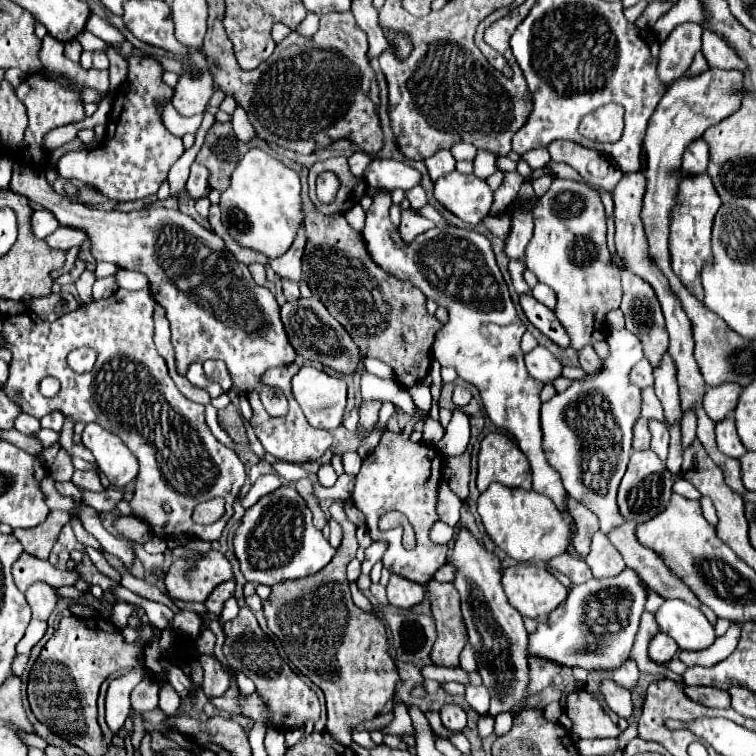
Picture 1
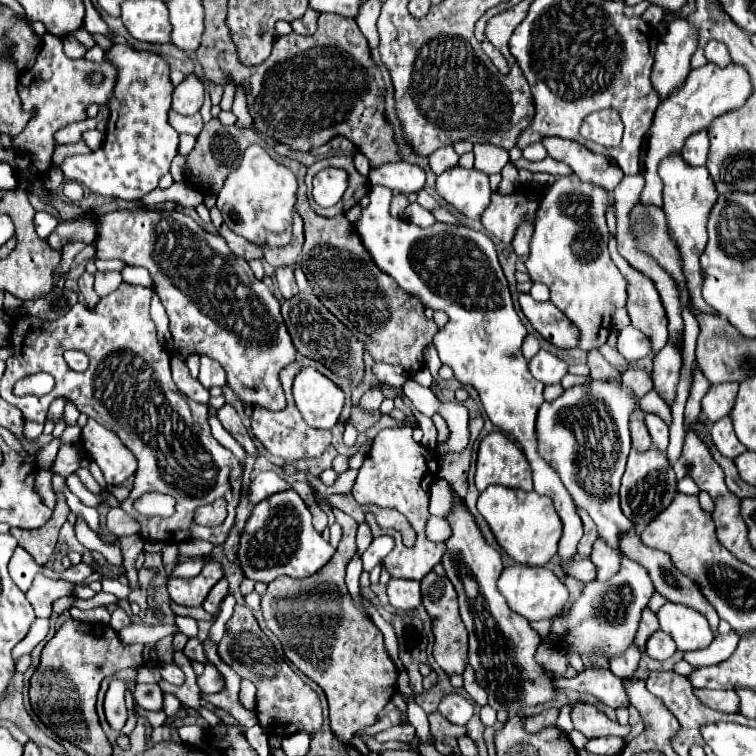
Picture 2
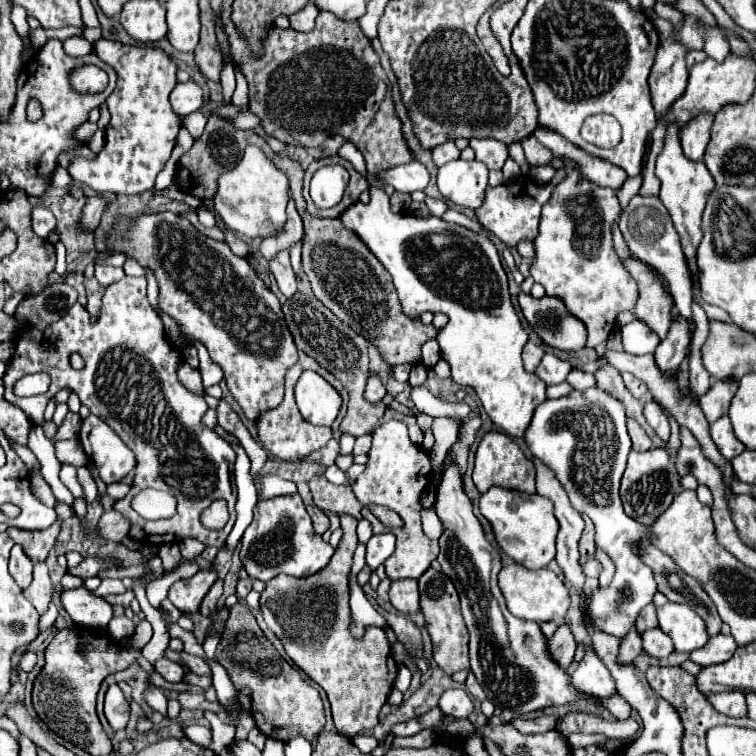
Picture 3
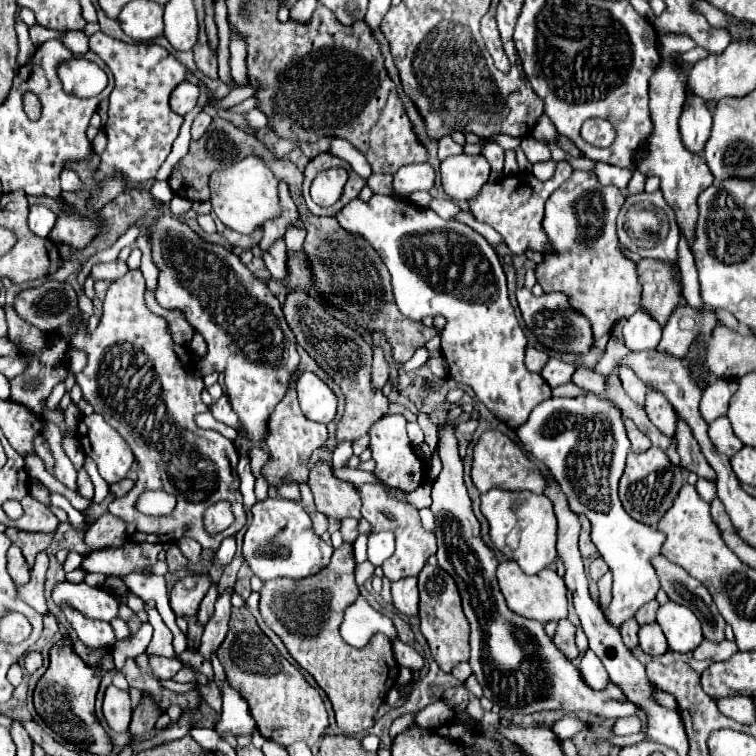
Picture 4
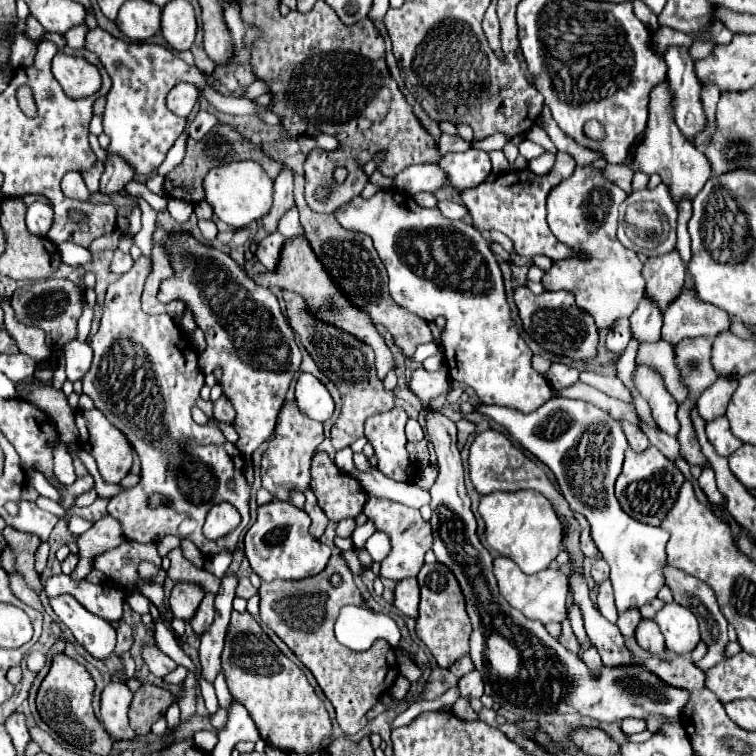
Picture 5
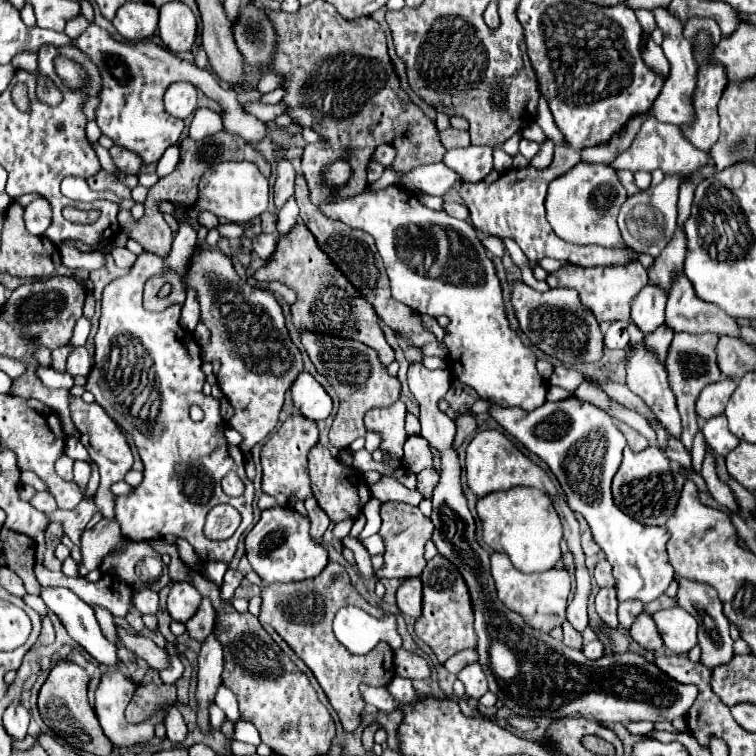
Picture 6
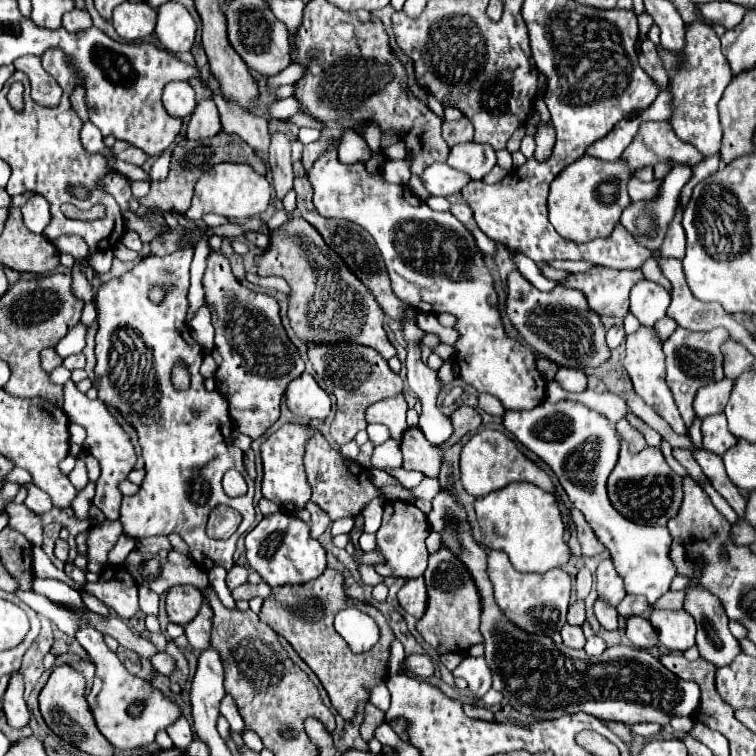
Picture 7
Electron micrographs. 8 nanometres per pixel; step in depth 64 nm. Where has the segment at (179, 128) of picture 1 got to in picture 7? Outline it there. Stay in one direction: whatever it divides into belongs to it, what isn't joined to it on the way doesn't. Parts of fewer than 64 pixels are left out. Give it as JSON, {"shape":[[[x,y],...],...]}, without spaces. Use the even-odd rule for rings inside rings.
{"shape":[[[204,98],[196,104],[188,128],[186,128],[186,138],[188,140],[200,140],[200,138],[210,138],[220,132],[220,114],[212,98]]]}

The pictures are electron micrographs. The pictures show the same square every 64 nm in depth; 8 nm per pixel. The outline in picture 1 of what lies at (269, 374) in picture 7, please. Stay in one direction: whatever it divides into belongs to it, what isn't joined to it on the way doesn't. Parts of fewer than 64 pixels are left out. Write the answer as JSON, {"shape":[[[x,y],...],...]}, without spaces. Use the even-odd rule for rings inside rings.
{"shape":[[[14,164],[12,172],[12,182],[10,190],[24,194],[28,200],[40,204],[42,208],[50,210],[60,224],[80,228],[88,232],[90,236],[90,246],[94,258],[100,262],[112,262],[120,268],[126,270],[138,270],[144,272],[150,280],[150,292],[158,304],[166,308],[166,316],[170,320],[170,330],[172,330],[172,346],[176,352],[176,368],[180,374],[186,374],[188,364],[192,362],[204,362],[210,358],[218,358],[226,362],[230,378],[234,388],[240,390],[240,394],[248,394],[256,390],[260,394],[260,400],[266,408],[266,412],[272,412],[272,416],[280,416],[288,412],[288,402],[282,390],[278,388],[268,388],[268,384],[260,384],[260,376],[268,368],[278,368],[284,364],[294,362],[296,350],[292,348],[282,320],[280,320],[280,306],[274,298],[274,294],[258,286],[246,264],[238,262],[224,246],[224,240],[216,236],[214,232],[202,228],[196,220],[190,216],[182,214],[180,210],[166,210],[166,208],[142,208],[142,210],[132,210],[132,212],[104,212],[98,208],[88,208],[76,200],[70,200],[62,194],[56,194],[54,188],[46,182],[46,168],[44,166],[32,166],[32,164]]]}

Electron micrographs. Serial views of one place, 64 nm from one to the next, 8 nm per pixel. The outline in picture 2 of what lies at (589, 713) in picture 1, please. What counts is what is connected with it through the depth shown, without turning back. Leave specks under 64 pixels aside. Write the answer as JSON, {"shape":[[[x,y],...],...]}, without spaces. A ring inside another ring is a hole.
{"shape":[[[574,704],[570,716],[574,722],[574,730],[580,730],[588,738],[600,738],[600,736],[626,738],[630,734],[628,724],[622,726],[618,722],[612,722],[606,714],[602,714],[598,708],[588,704]]]}

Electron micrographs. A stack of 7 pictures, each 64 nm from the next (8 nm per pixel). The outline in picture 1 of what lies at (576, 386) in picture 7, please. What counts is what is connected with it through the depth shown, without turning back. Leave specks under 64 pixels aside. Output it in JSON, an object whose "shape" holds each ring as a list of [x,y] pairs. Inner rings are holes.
{"shape":[[[536,346],[530,354],[526,354],[526,368],[532,378],[544,384],[552,384],[562,374],[564,366],[554,358],[552,352],[542,346]]]}

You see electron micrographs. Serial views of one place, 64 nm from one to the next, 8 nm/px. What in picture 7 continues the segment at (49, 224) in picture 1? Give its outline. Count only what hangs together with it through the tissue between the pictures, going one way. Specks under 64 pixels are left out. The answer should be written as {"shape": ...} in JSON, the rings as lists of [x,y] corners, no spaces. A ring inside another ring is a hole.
{"shape":[[[32,194],[26,200],[26,204],[22,206],[22,218],[24,218],[24,224],[26,224],[28,230],[42,234],[44,228],[48,226],[48,222],[50,222],[48,202],[40,194]]]}

